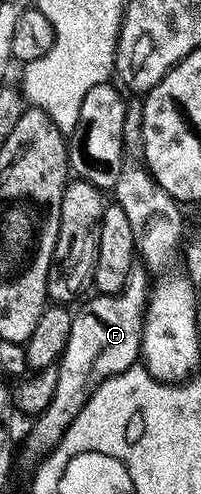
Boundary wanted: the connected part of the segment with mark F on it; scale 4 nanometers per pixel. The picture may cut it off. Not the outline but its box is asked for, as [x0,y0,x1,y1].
[21,269,150,466]

